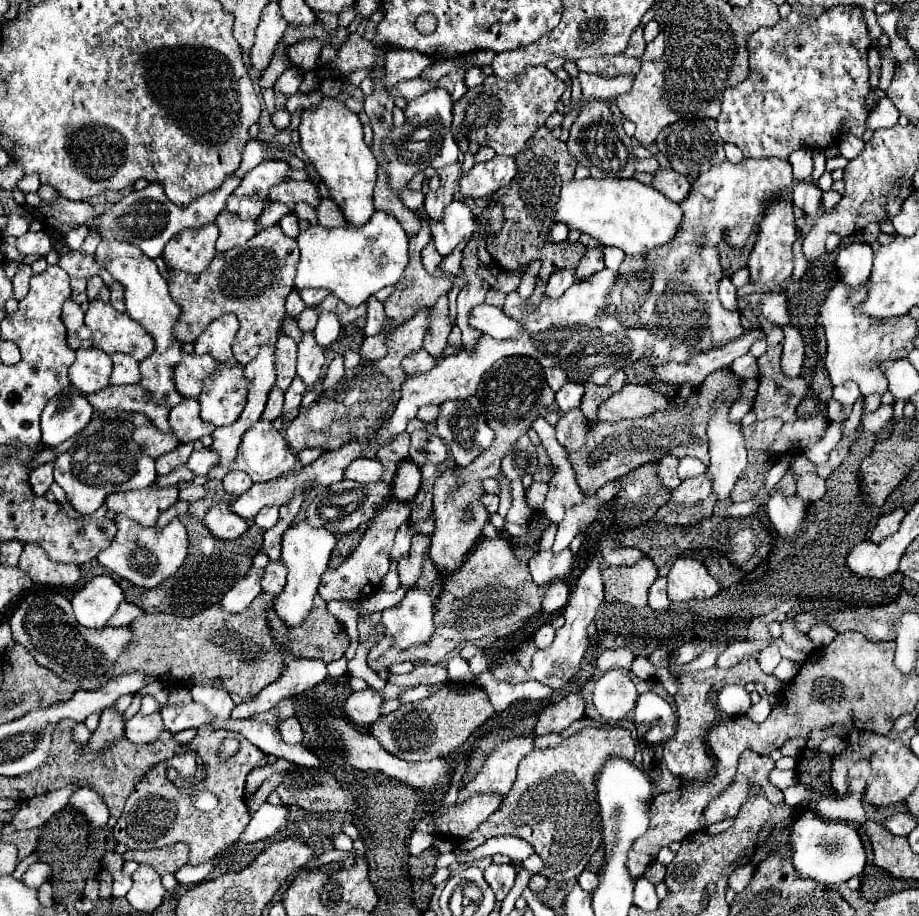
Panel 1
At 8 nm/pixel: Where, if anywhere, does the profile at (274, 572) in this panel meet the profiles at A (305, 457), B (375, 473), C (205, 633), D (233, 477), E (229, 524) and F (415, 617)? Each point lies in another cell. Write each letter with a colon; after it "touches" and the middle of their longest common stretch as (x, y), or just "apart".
A: apart
B: apart
C: touches (269, 593)
D: apart
E: apart
F: apart

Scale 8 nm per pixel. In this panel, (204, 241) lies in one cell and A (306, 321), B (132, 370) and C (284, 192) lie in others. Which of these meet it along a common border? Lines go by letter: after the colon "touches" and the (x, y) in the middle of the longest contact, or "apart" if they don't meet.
A: apart
B: apart
C: apart

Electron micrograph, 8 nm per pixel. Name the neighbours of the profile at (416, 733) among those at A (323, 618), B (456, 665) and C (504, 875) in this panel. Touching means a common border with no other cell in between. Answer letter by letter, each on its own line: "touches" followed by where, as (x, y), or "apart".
A: apart
B: touches (460, 681)
C: apart

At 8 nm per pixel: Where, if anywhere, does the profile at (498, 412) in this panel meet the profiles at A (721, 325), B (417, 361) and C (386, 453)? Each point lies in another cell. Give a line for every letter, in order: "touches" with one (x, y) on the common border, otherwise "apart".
A: touches (505, 357)
B: apart
C: apart

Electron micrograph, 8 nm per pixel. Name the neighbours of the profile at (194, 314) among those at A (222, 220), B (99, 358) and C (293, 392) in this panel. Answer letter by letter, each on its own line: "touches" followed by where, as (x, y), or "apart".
A: touches (240, 244)
B: apart
C: apart

